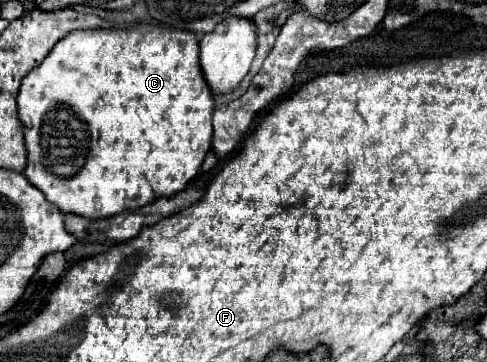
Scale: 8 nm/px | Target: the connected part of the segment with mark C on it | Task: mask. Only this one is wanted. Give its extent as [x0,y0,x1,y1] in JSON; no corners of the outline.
[16,24,214,220]

